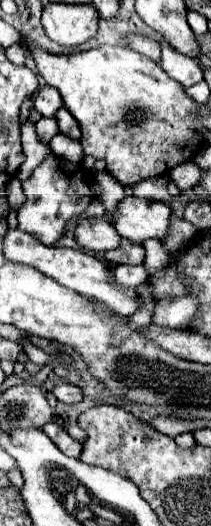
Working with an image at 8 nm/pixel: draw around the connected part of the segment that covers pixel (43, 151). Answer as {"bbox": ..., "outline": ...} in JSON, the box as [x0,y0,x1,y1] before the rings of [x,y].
{"bbox":[16,121,52,181],"outline":[[[26,121],[26,123],[22,125],[22,149],[24,149],[26,161],[22,163],[22,167],[20,167],[20,171],[18,171],[16,177],[18,177],[20,181],[26,181],[26,179],[32,175],[32,171],[34,171],[38,165],[42,165],[48,155],[52,155],[52,149],[50,149],[48,143],[44,143],[44,141],[38,139],[36,127],[34,127],[34,123],[30,123],[30,121]]]}

